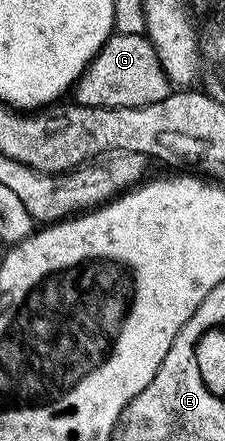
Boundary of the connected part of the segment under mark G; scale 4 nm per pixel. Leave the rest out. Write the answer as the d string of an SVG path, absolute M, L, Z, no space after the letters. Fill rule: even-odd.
M128 31L125 35L120 33L114 33L107 39L102 45L100 52L92 58L92 64L85 69L83 74L80 75L80 79L74 88L74 99L75 102L81 103L83 107L121 107L122 109L134 109L135 107L145 107L146 105L154 105L154 101L162 101L162 97L171 95L174 90L174 84L168 79L168 74L162 69L162 61L158 57L158 53L154 49L154 45L148 39L147 34L139 33L135 35L134 32Z

